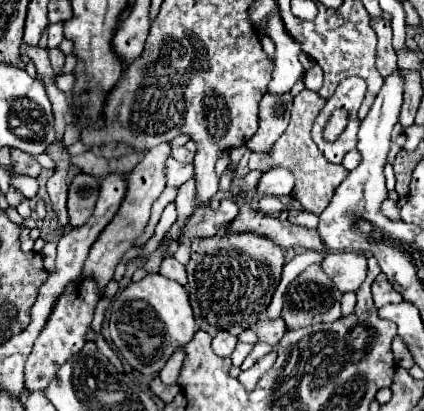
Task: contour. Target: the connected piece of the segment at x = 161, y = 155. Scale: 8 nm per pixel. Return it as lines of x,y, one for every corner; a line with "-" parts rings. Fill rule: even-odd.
160,144
160,146
152,148
140,164
136,164
136,168
130,172
128,192
126,192
126,198
124,198
118,214
112,218
112,222
102,230
102,234
94,242
94,246
92,246
92,250
90,250
88,258
86,258
86,264
84,264
84,274
92,276
98,282
100,290
104,290
108,280
114,276
116,264
134,246
134,240
144,234
144,228
146,228
148,218
150,218
150,206
162,194
162,190
166,186
164,160
168,156
170,156
170,146
168,144

